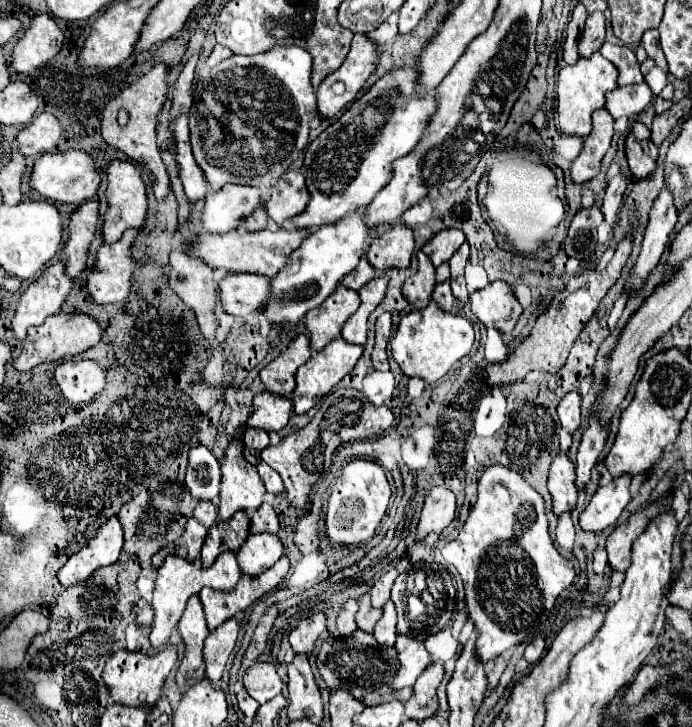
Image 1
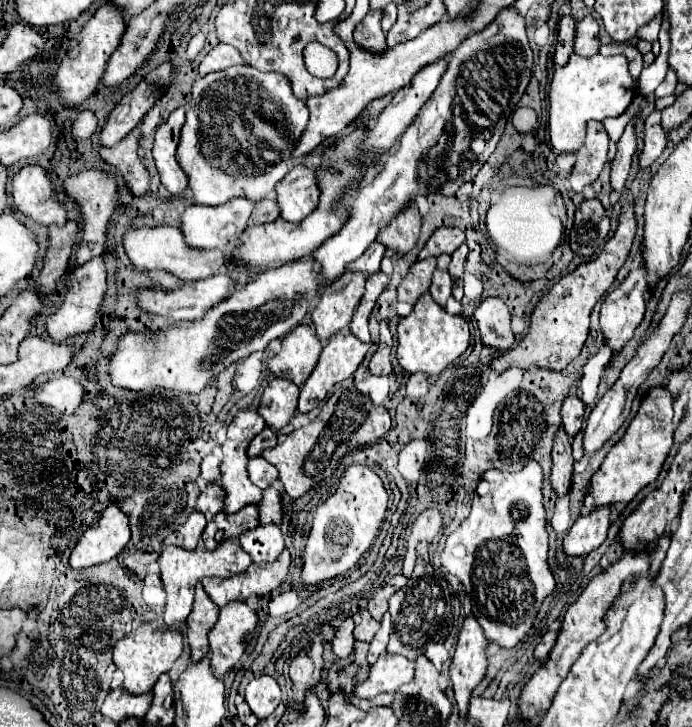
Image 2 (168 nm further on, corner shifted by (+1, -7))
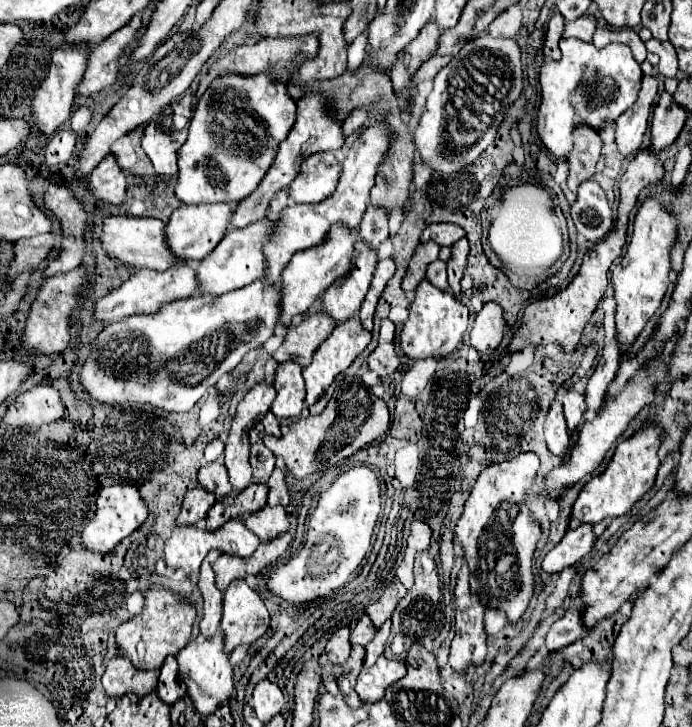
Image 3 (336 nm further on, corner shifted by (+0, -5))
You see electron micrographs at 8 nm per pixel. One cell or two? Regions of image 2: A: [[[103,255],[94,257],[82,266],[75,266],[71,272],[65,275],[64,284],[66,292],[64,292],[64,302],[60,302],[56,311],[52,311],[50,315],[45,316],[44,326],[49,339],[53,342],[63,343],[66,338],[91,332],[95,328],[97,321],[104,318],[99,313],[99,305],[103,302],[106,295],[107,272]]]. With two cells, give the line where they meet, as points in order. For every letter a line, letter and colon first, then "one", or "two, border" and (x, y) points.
A: one

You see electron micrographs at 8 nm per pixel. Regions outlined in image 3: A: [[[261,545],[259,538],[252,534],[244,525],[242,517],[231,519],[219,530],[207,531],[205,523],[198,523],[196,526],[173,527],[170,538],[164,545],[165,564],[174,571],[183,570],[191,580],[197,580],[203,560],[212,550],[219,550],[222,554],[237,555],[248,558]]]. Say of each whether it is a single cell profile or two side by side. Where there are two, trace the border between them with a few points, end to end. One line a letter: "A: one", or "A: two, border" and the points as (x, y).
A: one

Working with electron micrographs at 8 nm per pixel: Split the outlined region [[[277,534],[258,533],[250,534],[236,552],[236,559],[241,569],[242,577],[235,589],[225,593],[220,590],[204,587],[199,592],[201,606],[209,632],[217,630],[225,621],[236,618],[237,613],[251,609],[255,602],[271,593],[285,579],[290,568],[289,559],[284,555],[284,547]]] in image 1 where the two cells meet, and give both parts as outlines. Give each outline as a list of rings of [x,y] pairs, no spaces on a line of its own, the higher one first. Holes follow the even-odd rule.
[[[250,534],[236,552],[242,576],[256,577],[275,565],[284,554],[284,547],[277,534]]]
[[[283,554],[267,571],[256,577],[242,576],[235,589],[225,593],[204,587],[199,592],[201,606],[209,632],[217,630],[225,621],[236,618],[237,613],[251,609],[255,602],[271,593],[285,579],[290,568],[287,556]]]

